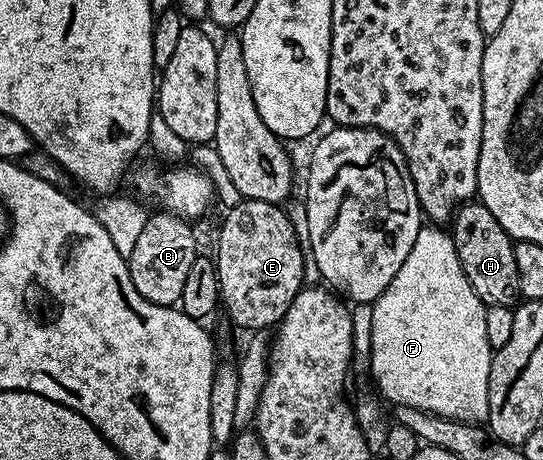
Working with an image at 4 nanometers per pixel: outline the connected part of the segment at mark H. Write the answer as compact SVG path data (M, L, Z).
M466 202L453 214L451 235L459 254L459 266L463 266L463 274L467 274L467 282L471 282L471 290L475 290L482 304L513 308L522 299L519 269L515 266L515 241L495 222L495 214L480 202Z

